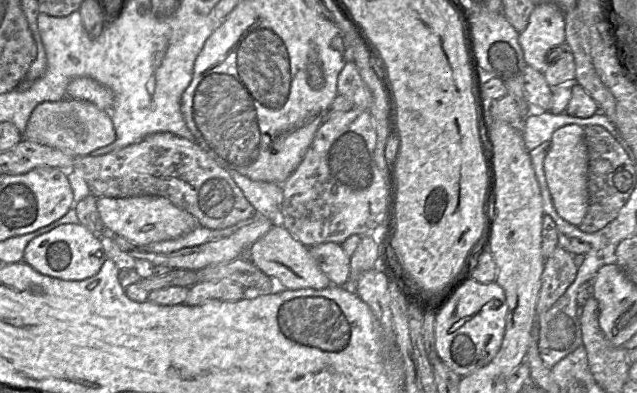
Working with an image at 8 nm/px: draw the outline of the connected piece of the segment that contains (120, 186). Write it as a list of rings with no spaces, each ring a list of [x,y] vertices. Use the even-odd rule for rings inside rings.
[[[158,132],[116,151],[75,158],[73,169],[99,197],[158,195],[195,217],[199,226],[219,230],[257,214],[228,171],[218,165],[196,141],[169,132]]]

